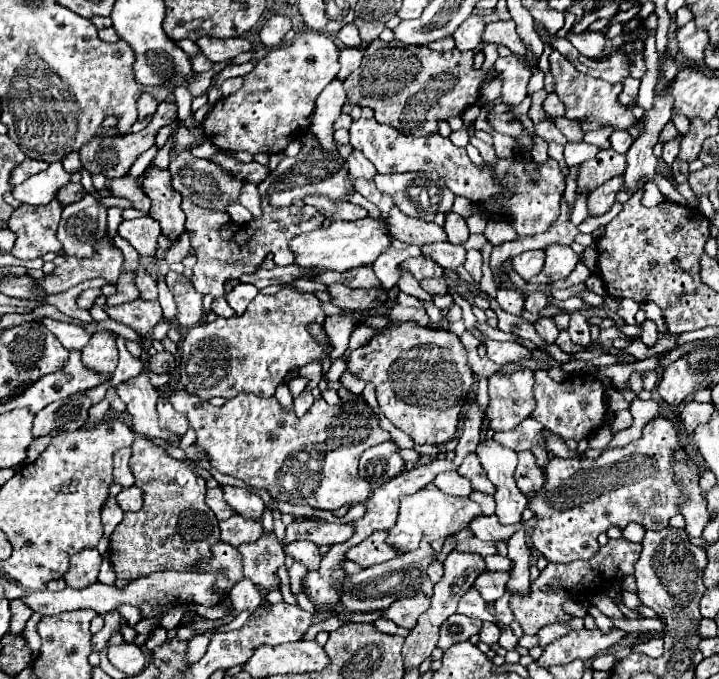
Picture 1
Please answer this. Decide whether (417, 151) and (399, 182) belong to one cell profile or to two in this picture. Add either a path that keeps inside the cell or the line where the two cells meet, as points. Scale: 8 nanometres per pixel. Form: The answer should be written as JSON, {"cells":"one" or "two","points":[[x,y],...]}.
{"cells":"two","points":[[377,174],[438,173],[445,181],[446,187],[455,196]]}

